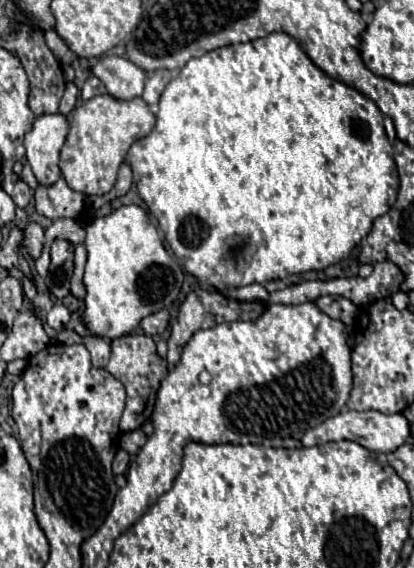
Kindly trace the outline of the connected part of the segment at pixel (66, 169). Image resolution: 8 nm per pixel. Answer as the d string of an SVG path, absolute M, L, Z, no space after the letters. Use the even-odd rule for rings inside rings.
M109 93L83 101L69 115L71 129L61 149L61 173L73 191L83 195L105 195L113 189L119 165L123 163L133 141L145 137L155 127L155 115L143 99L119 101Z

